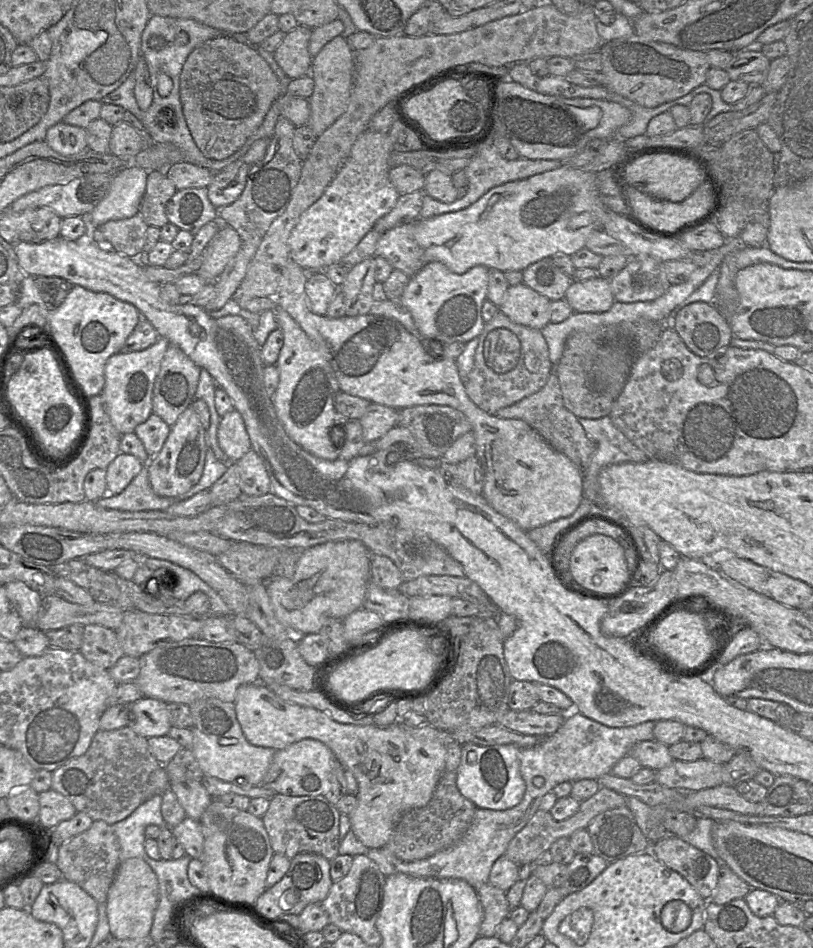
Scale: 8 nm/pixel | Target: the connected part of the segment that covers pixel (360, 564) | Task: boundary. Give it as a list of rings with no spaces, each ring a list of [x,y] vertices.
[[[358,540],[332,541],[301,551],[291,578],[273,577],[267,594],[277,619],[294,635],[319,633],[327,618],[344,619],[363,608],[371,552]]]

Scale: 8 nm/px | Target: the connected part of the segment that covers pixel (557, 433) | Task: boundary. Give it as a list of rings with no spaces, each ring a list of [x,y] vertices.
[[[554,372],[550,373],[546,384],[539,391],[511,406],[499,409],[495,415],[499,418],[524,421],[553,449],[566,456],[581,471],[588,467],[595,452],[595,445],[587,437],[578,418],[564,406],[559,381]]]

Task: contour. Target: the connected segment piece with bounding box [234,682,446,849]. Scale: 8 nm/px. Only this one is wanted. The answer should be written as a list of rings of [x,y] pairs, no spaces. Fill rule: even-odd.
[[[261,682],[241,685],[234,705],[242,732],[254,746],[277,751],[303,739],[314,739],[333,752],[358,783],[357,803],[347,816],[350,830],[368,849],[383,848],[406,812],[427,805],[445,772],[446,746],[417,740],[397,722],[385,727],[341,724],[324,712],[284,701]]]

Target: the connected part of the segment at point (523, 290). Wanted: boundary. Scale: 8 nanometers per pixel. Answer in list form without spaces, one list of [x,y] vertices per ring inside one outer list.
[[[524,283],[509,286],[498,311],[512,322],[542,330],[550,322],[550,300]]]

